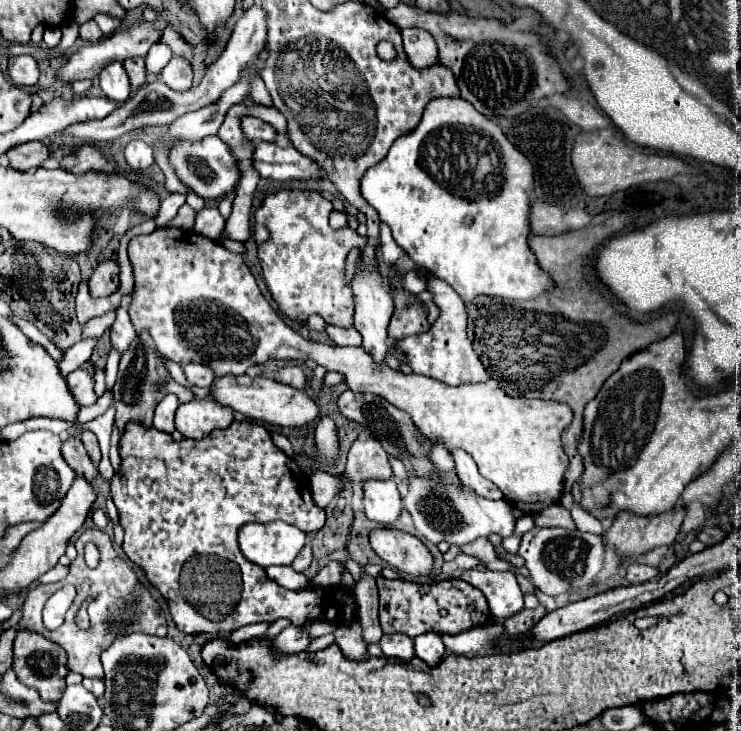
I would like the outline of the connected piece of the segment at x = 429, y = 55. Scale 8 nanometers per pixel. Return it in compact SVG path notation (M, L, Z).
M410 27L410 29L402 29L402 37L404 37L406 55L410 57L410 63L414 67L420 69L438 63L438 47L430 33L418 27Z

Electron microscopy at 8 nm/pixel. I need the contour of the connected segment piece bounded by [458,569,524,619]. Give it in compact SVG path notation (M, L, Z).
M470 569L458 573L460 579L478 587L490 605L490 613L496 619L506 619L524 607L520 585L510 571L490 571L490 569Z

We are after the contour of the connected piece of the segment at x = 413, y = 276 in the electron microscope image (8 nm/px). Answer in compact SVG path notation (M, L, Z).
M412 269L404 275L404 287L406 291L412 291L412 293L422 293L426 291L426 275L422 275L420 271Z

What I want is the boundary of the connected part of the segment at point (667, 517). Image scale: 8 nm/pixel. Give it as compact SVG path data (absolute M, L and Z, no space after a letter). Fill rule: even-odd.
M676 505L670 511L658 513L658 515L648 515L648 517L642 517L642 515L630 513L630 511L620 511L618 517L612 521L612 525L606 529L604 537L608 543L612 543L616 547L620 559L630 559L630 557L636 557L650 549L670 545L676 539L676 533L682 525L684 515L686 515L686 507L682 507L682 505Z

